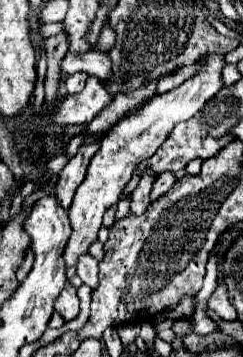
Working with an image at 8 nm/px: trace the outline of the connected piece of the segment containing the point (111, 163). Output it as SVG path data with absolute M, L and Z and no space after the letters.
M223 55L203 57L199 71L191 79L187 79L183 85L179 85L173 91L167 91L163 95L153 97L151 101L147 101L143 105L143 109L125 117L119 125L115 125L111 129L111 133L107 133L103 137L99 151L91 159L91 165L87 169L87 177L81 183L81 187L77 189L73 205L69 209L69 221L71 221L73 235L71 235L71 239L65 247L65 253L63 253L67 267L77 265L79 255L87 253L89 245L97 239L103 213L107 211L107 207L111 207L113 203L119 201L125 185L131 179L135 165L139 165L139 161L145 161L147 157L151 157L157 151L157 147L167 139L171 125L177 125L179 121L191 119L223 87L223 79L221 79L223 65L225 65Z

